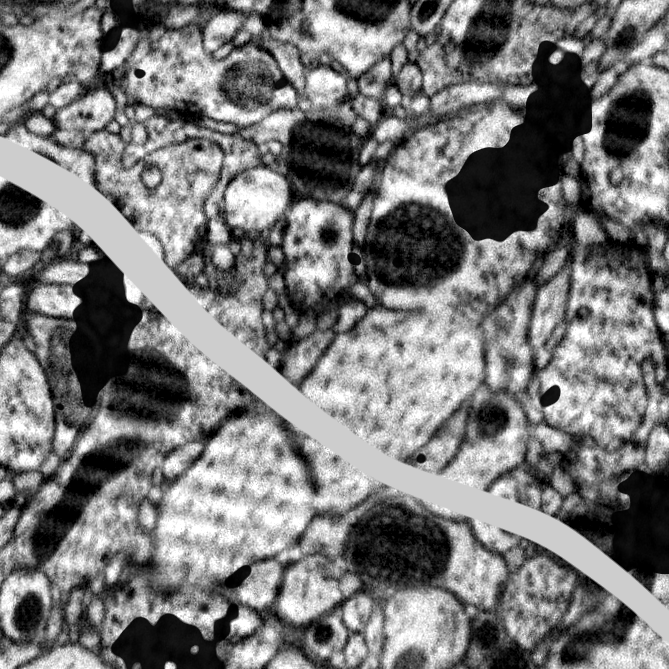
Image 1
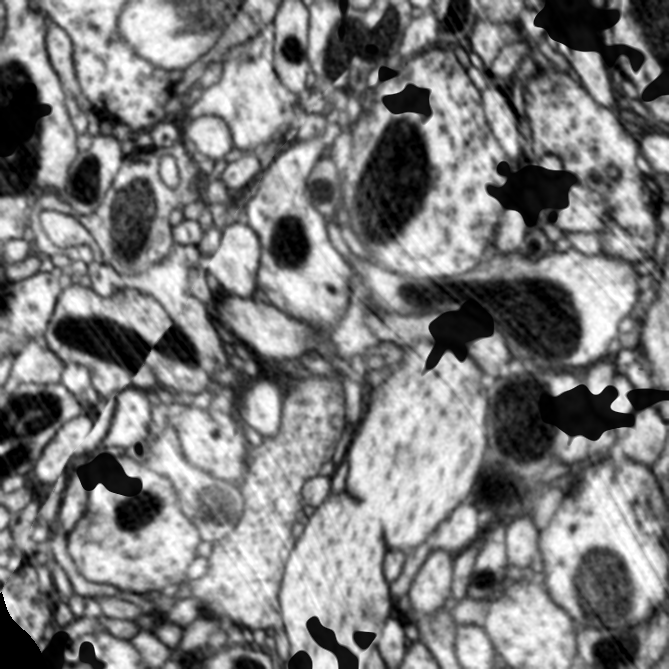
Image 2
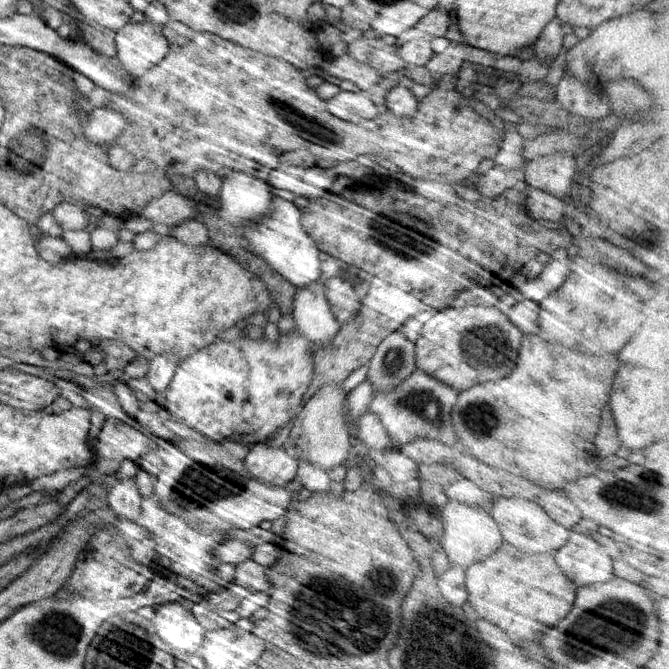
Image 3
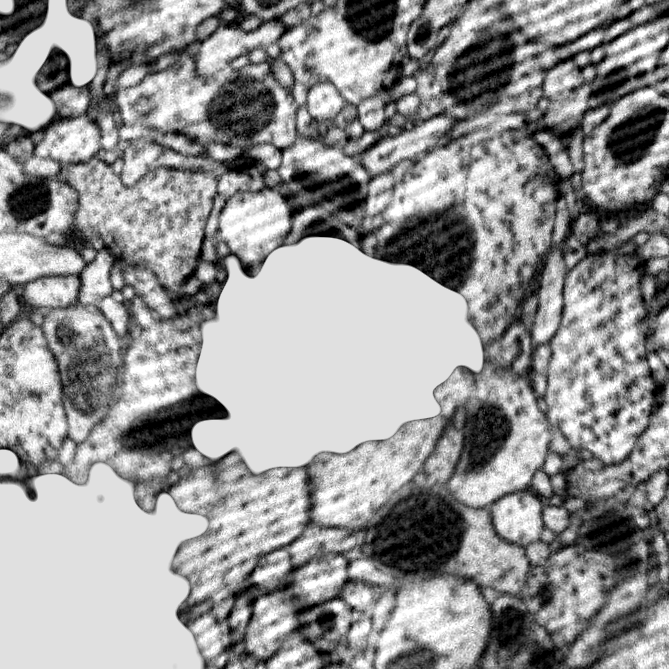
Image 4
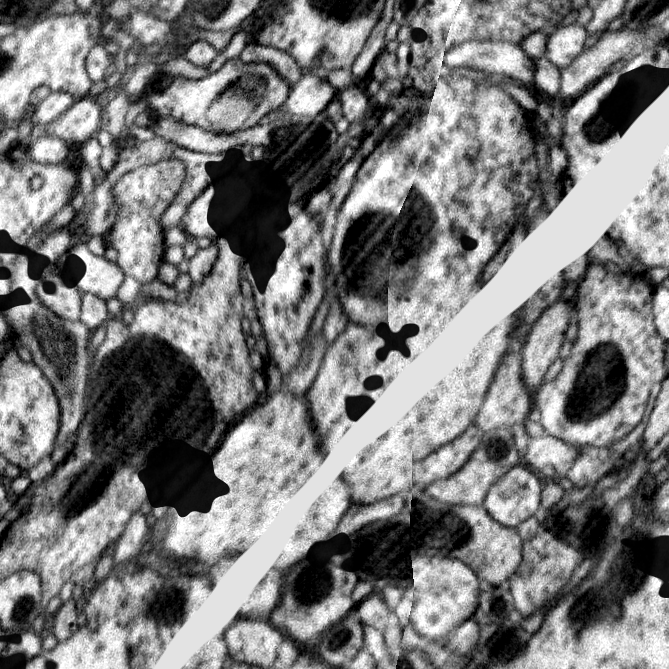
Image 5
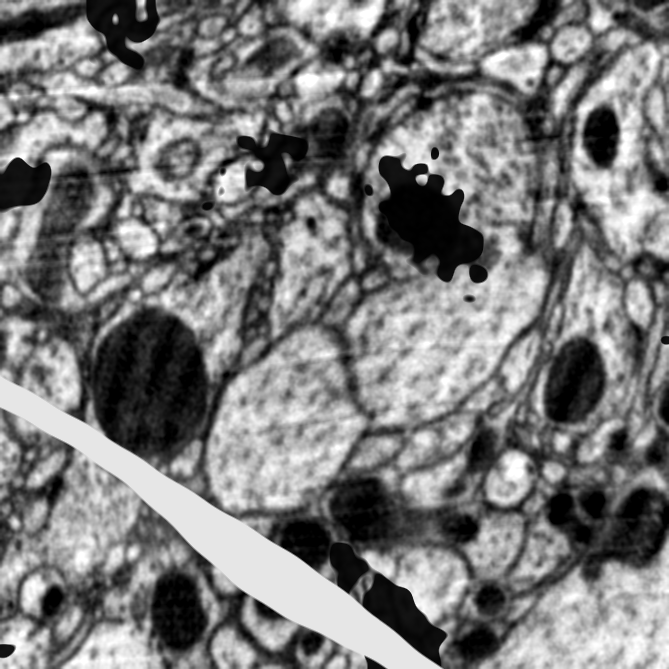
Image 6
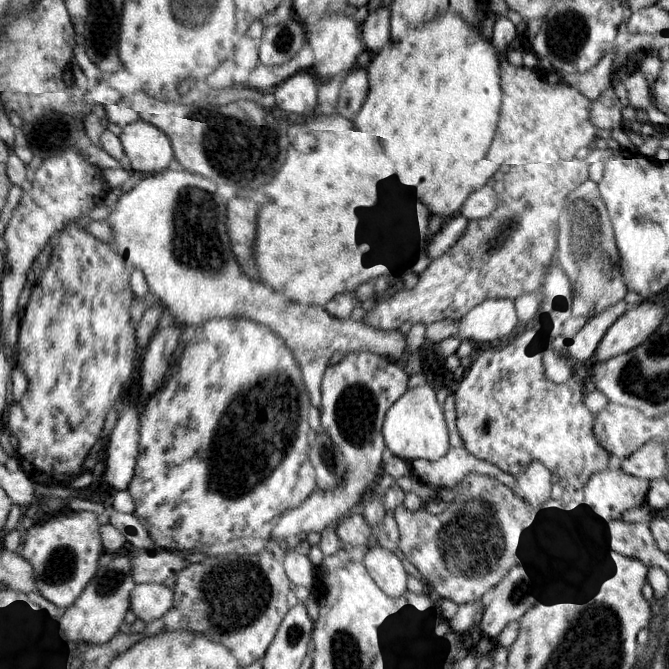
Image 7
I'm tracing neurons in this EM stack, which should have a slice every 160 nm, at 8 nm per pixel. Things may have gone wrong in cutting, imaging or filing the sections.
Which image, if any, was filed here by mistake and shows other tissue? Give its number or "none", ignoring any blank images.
3

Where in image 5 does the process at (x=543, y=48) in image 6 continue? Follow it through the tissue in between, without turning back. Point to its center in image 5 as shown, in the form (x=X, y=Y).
(x=503, y=58)

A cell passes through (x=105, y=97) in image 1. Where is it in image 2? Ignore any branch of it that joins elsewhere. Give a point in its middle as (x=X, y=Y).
(x=23, y=309)

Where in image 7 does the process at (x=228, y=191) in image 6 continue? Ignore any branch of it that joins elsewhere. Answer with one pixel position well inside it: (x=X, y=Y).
(x=413, y=424)

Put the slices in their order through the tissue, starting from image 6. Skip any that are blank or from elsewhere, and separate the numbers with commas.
6, 5, 1, 4, 7, 2

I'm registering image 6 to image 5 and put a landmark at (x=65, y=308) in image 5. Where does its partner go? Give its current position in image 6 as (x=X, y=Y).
(x=85, y=275)

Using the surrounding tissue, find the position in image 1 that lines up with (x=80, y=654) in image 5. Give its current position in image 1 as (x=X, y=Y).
(x=84, y=642)

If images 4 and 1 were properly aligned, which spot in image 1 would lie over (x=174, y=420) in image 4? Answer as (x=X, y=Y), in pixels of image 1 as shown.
(x=161, y=429)

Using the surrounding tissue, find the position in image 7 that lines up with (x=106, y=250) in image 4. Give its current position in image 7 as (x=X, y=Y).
(x=561, y=390)

